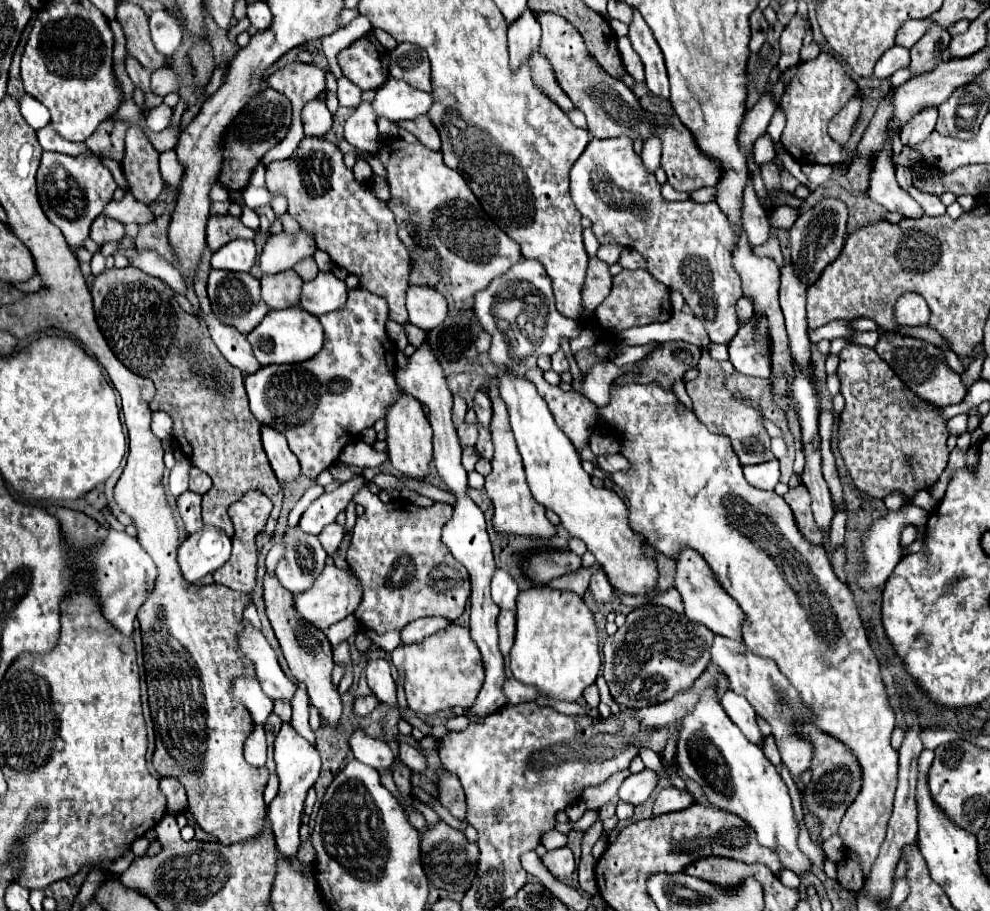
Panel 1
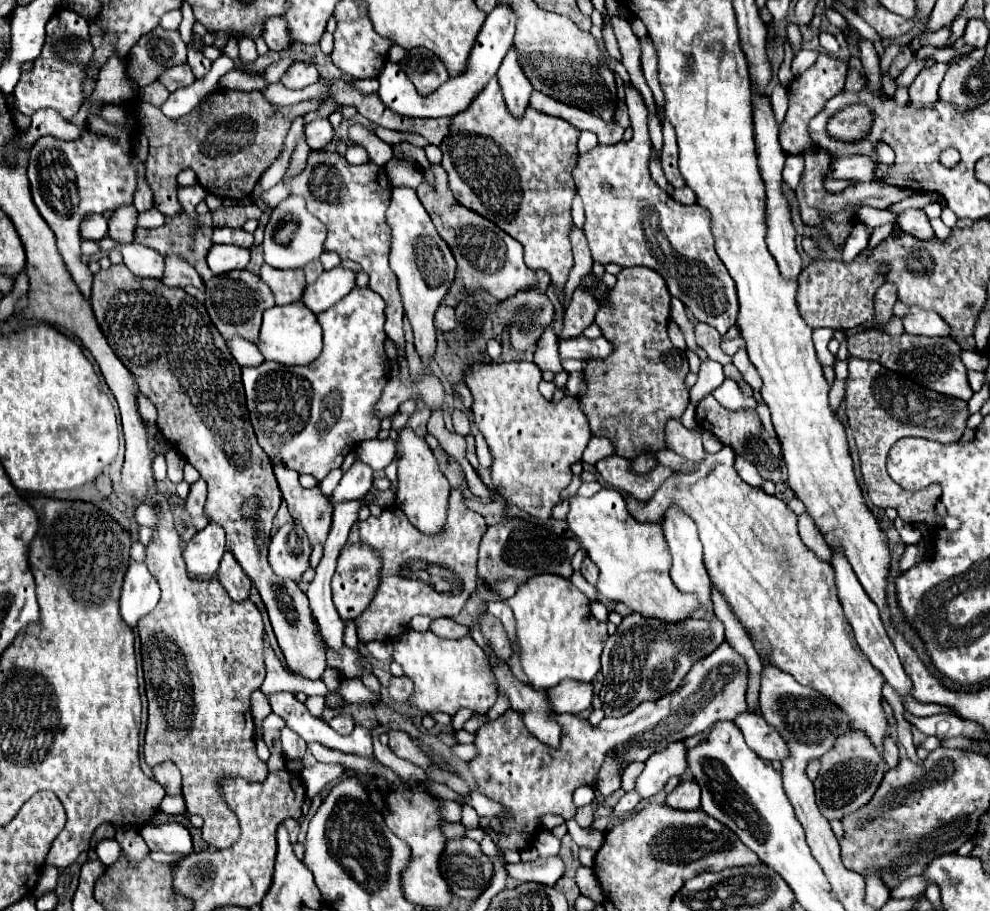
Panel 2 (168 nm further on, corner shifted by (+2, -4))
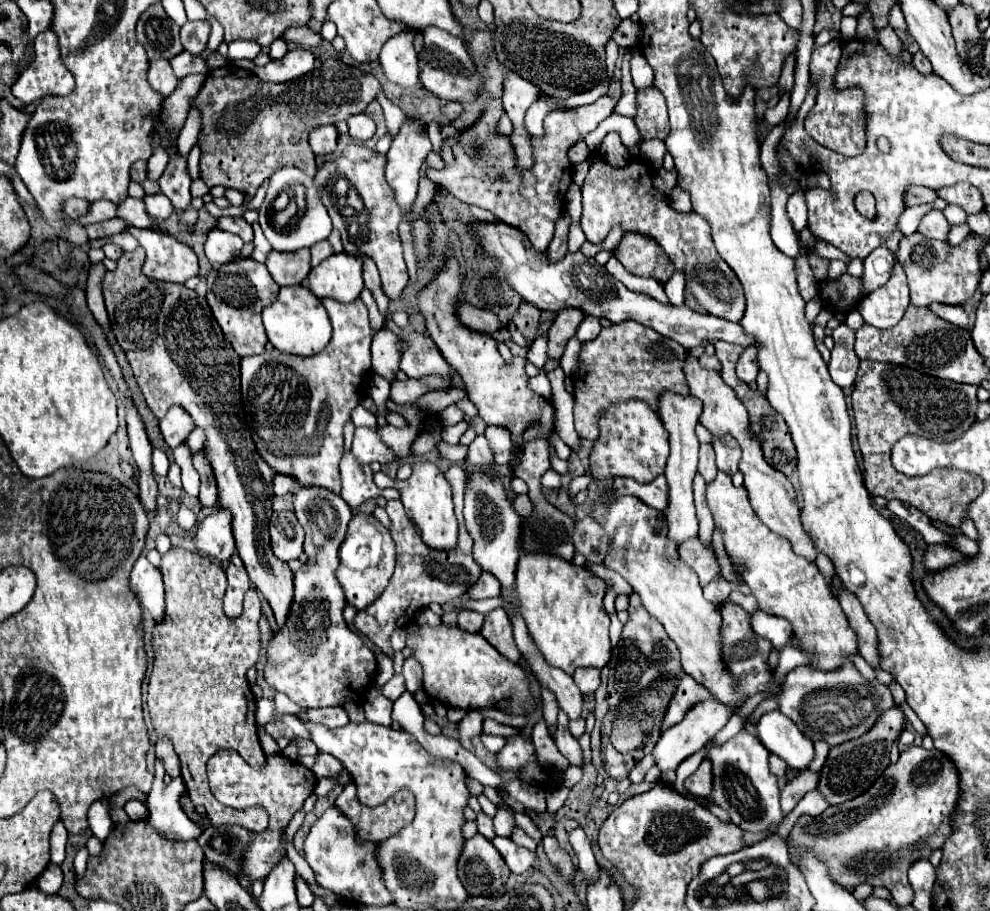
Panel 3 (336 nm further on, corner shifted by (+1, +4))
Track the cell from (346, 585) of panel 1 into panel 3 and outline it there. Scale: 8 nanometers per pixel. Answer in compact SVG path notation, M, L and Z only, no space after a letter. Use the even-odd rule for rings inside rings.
M356 514L340 546L340 568L336 572L346 594L346 602L352 604L356 610L362 610L370 602L374 602L388 586L390 576L394 572L394 562L396 562L396 552L390 530L384 528L372 514Z

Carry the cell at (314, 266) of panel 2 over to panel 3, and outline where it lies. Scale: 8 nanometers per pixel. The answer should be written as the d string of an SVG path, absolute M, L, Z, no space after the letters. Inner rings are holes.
M328 240L316 242L316 246L312 246L310 252L312 252L312 266L318 266L324 258L328 258L328 256L334 254L334 250L332 250L332 246L330 246Z

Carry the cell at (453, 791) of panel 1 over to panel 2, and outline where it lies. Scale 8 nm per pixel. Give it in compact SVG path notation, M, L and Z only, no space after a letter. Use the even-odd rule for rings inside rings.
M465 804L461 806L461 824L465 828L477 828L479 816L477 816L477 812L471 806L465 806Z

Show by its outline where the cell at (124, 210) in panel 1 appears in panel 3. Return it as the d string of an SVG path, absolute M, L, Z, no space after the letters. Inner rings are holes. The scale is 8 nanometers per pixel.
M158 192L156 196L144 196L144 202L146 202L148 214L156 220L166 220L174 212L172 202L162 192Z

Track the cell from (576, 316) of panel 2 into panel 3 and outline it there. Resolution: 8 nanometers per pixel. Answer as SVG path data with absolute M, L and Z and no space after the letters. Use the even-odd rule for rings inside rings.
M566 308L556 314L556 320L548 330L548 360L560 360L568 338L574 336L582 318L584 314L576 308Z

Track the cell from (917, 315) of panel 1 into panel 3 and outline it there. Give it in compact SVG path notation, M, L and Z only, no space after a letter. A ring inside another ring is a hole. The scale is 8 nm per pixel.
M930 304L932 312L936 316L940 316L942 320L948 320L950 324L956 324L956 326L968 326L968 314L962 306L944 306L944 304Z

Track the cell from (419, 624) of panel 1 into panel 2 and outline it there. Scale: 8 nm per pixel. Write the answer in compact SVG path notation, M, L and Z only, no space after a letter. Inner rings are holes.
M437 618L437 620L431 620L429 630L433 634L437 634L439 638L463 638L463 636L467 636L469 628L453 622L451 618Z

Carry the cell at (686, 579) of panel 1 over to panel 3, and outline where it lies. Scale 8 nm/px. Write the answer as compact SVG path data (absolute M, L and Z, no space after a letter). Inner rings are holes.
M664 394L664 398L660 398L660 418L664 422L664 428L670 432L670 456L664 472L670 486L670 504L666 510L666 520L668 520L668 536L678 546L688 538L698 536L698 518L696 518L696 508L692 498L692 480L698 466L700 442L696 438L694 428L698 424L700 414L702 414L702 402L694 396L684 398L680 394Z

